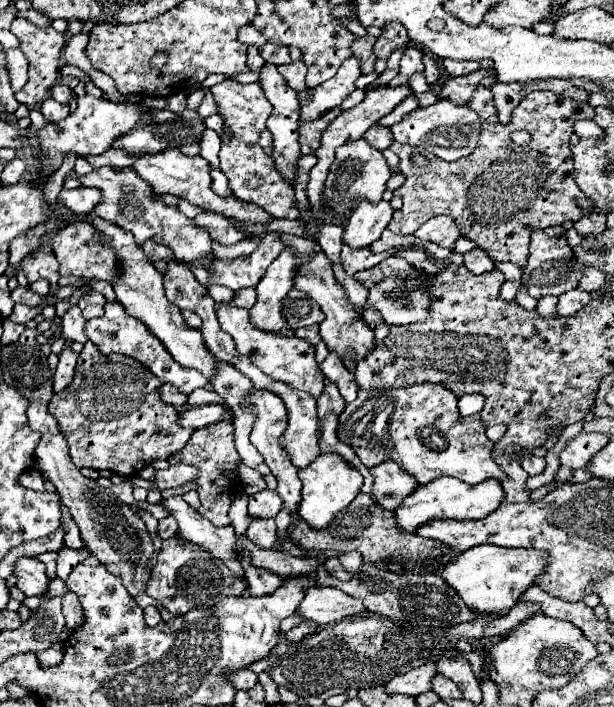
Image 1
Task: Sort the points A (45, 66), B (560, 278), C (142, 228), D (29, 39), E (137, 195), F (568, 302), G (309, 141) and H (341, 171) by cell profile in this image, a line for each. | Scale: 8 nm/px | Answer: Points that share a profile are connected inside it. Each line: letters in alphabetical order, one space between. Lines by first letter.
A D
B
C E
F
G
H

